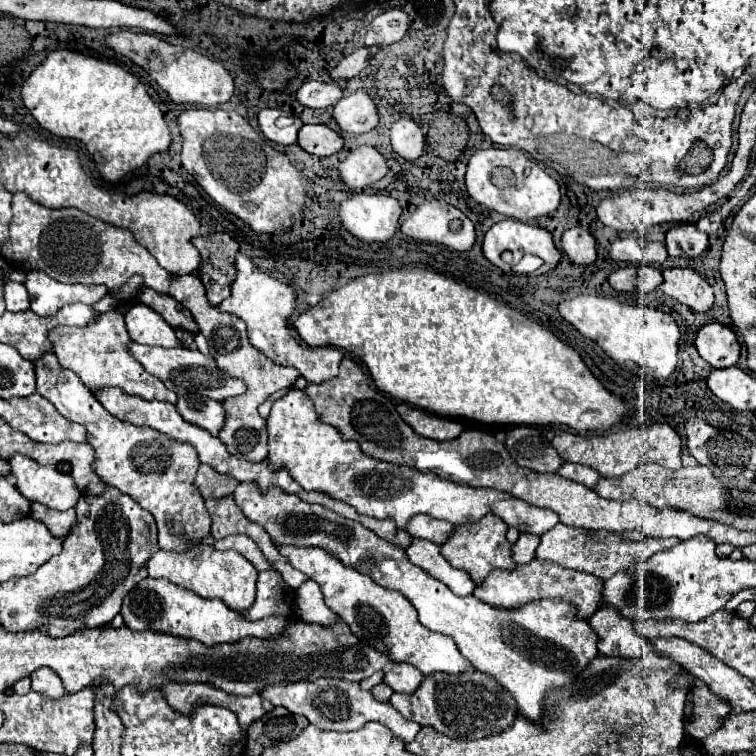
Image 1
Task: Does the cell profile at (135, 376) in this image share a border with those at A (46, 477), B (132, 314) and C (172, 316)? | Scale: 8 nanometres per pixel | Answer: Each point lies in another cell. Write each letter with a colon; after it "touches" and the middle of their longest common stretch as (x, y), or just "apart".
A: apart
B: touches (126, 326)
C: apart

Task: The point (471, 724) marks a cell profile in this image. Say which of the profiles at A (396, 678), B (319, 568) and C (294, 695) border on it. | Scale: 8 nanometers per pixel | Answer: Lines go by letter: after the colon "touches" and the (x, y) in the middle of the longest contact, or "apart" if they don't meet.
A: touches (412, 692)
B: touches (448, 673)
C: touches (403, 715)

